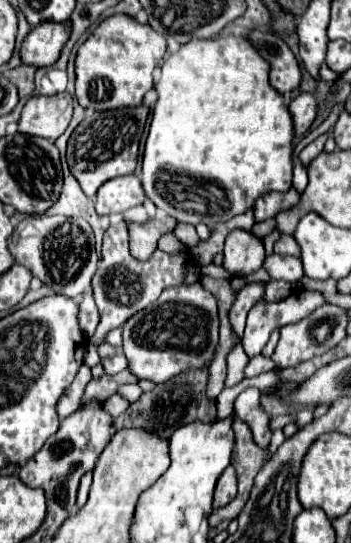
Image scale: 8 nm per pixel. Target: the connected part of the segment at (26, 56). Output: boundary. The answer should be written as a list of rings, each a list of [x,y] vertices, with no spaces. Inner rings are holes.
[[[44,21],[42,25],[34,27],[22,47],[20,47],[20,59],[24,65],[32,67],[48,67],[54,65],[60,57],[60,51],[64,43],[70,37],[70,25],[68,23],[52,23]]]

